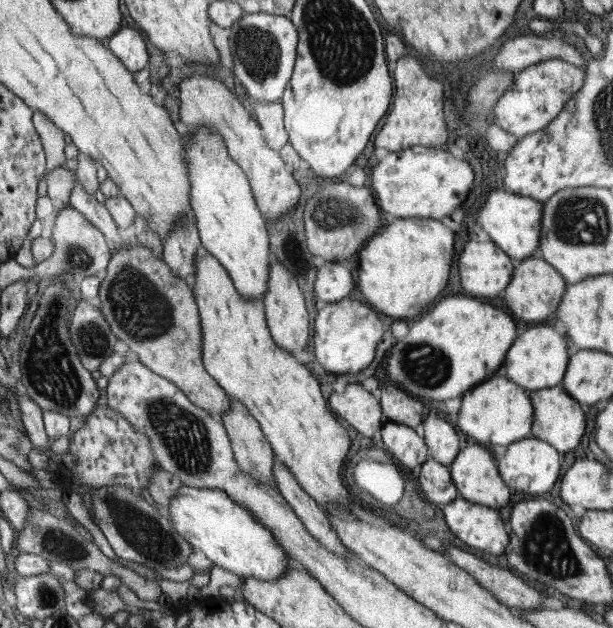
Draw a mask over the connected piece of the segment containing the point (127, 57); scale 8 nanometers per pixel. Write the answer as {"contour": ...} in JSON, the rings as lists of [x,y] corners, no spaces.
{"contour":[[[122,29],[110,37],[110,52],[130,71],[140,71],[149,64],[144,37],[136,29]]]}

